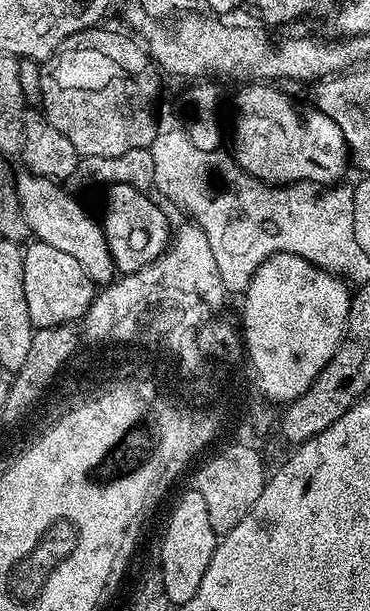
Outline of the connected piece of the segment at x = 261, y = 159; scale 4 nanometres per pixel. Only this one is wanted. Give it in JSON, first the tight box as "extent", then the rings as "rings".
{"extent":[232,81,348,185],"rings":[[[250,81],[242,87],[234,95],[234,151],[232,150],[232,158],[243,171],[254,176],[255,179],[261,179],[263,183],[271,185],[289,185],[291,183],[316,183],[319,185],[334,185],[338,178],[346,171],[346,163],[348,167],[348,148],[344,141],[344,133],[340,129],[340,125],[336,125],[336,121],[332,121],[330,117],[325,115],[323,111],[315,109],[313,106],[297,107],[288,96],[282,91],[277,91],[277,86],[271,85],[266,81]]]}

